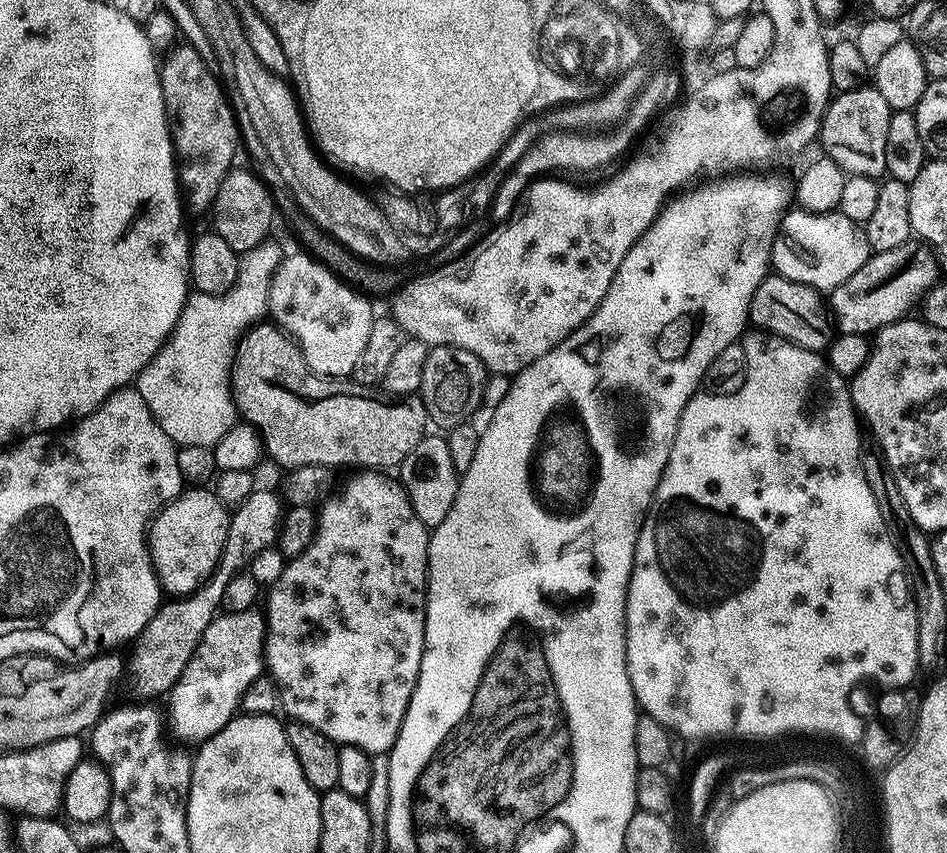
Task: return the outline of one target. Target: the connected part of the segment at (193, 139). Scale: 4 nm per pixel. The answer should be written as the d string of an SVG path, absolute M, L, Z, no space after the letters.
M180 42L177 48L171 48L167 49L167 51L169 50L168 57L165 60L163 57L159 69L164 108L168 112L172 130L172 146L176 153L178 179L187 207L191 211L193 209L196 212L206 212L216 201L216 195L222 182L228 177L228 173L233 171L232 159L236 156L236 140L238 144L241 139L238 116L236 112L232 113L232 108L228 105L228 100L224 97L219 82L216 81L217 73L207 68L206 62L199 56L197 50L187 42Z

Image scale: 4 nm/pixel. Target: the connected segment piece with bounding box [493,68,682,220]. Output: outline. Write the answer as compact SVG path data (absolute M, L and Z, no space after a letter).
M660 68L656 72L655 69L625 113L624 123L626 122L626 124L620 127L611 136L610 140L600 136L580 137L576 134L547 133L540 137L525 152L523 158L517 161L515 167L508 172L494 195L494 206L498 208L499 219L507 219L513 213L516 203L523 197L524 191L528 188L531 180L555 173L552 172L554 170L592 172L620 157L629 148L632 139L651 122L658 110L670 105L677 98L681 82L682 78L676 71L670 68Z

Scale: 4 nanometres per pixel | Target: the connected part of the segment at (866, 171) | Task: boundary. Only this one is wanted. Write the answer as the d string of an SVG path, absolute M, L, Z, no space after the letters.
M859 86L848 92L839 93L828 106L824 125L820 128L819 143L824 143L823 151L849 176L870 176L880 178L885 175L886 133L890 127L893 109L878 94L874 86Z

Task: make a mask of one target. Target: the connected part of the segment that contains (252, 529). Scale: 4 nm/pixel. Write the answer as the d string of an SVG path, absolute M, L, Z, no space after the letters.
M254 491L250 498L246 498L246 502L234 509L228 522L224 553L220 556L218 566L212 571L212 577L189 596L172 598L161 603L154 618L150 618L148 625L140 632L134 646L136 653L132 660L130 656L126 664L127 675L132 675L132 684L140 695L137 697L152 698L148 696L171 693L182 670L186 670L186 662L190 662L202 634L206 634L206 626L210 626L210 622L221 611L230 578L241 575L248 564L258 554L262 554L262 550L277 543L281 525L284 523L286 504L281 493L276 492Z

